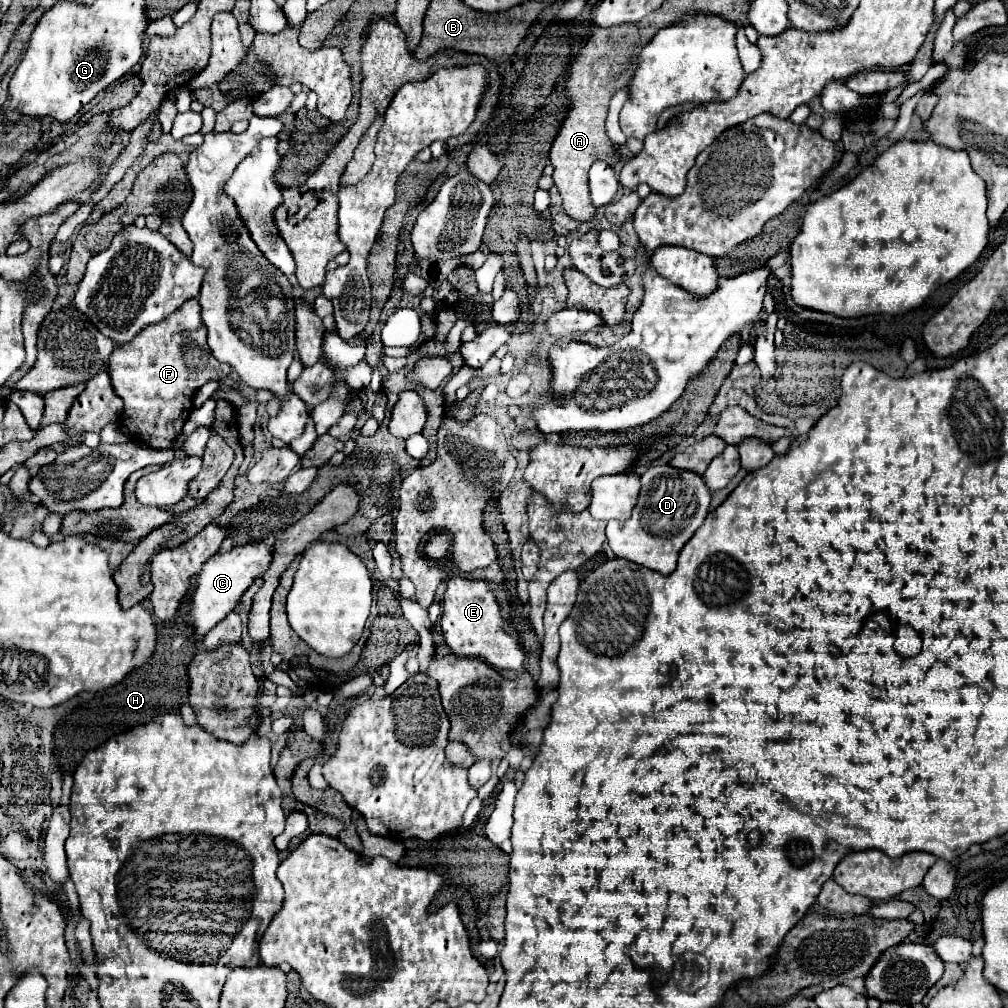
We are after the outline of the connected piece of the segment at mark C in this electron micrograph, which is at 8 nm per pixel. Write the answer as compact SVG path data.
M255 542L255 544L245 544L245 546L235 546L227 552L217 552L203 564L203 570L197 580L197 590L191 600L191 616L195 622L195 632L197 638L201 640L217 622L221 622L229 612L235 610L239 604L241 596L245 590L253 584L255 578L261 578L265 570L269 568L273 558L273 546L265 542Z

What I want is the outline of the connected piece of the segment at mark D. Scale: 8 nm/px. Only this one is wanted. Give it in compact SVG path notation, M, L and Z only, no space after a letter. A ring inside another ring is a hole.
M651 466L641 476L641 492L637 506L627 522L611 520L607 522L607 542L617 558L625 558L629 562L635 562L643 568L649 568L659 574L671 574L671 570L677 568L677 558L687 540L697 532L697 528L703 524L707 512L709 512L709 500L711 494L707 494L707 486L703 486L701 476L691 474L687 470L675 470L671 466Z

